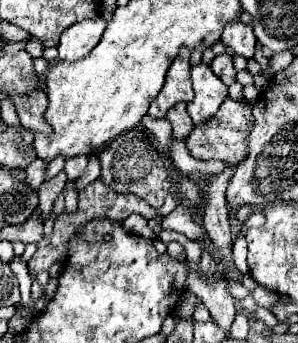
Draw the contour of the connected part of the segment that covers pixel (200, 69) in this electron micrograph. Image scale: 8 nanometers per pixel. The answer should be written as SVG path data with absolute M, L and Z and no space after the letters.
M196 64L190 72L194 84L194 98L188 102L188 114L192 116L194 124L202 124L218 112L220 104L228 96L228 88L208 64Z

